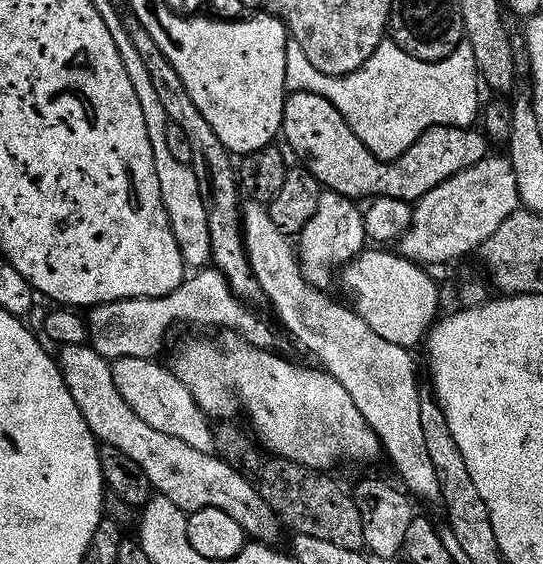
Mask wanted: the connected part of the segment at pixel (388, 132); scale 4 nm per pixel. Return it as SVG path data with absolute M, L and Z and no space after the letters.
M386 39L359 71L346 77L328 77L315 71L297 41L290 40L287 47L286 90L319 95L331 102L380 161L398 161L429 129L470 128L483 109L482 102L477 102L477 85L477 64L468 43L442 61L420 61Z

